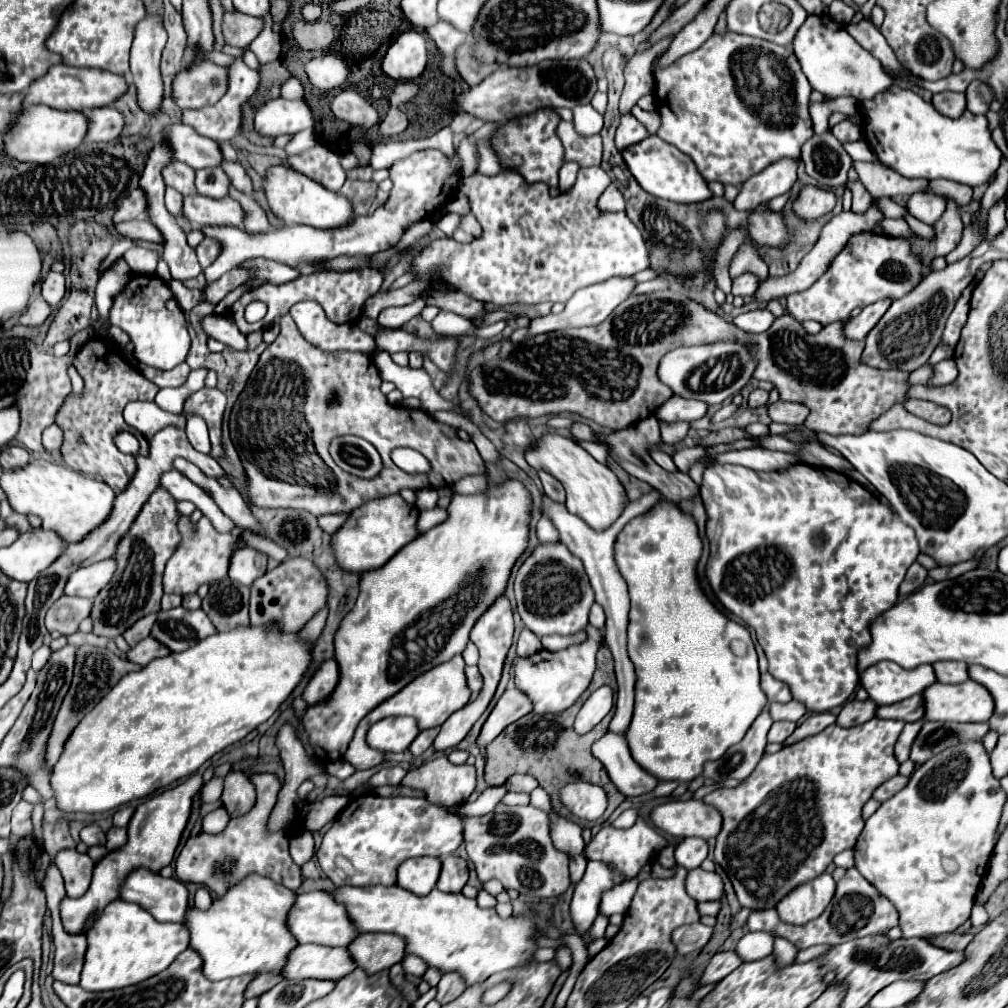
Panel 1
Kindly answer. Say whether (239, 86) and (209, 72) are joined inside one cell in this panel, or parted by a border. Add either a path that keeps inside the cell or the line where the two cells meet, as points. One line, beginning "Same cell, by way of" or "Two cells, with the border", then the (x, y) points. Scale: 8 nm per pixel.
Two cells, with the border (183, 110), (201, 109), (202, 107), (215, 105), (226, 94), (226, 91), (228, 91), (229, 71), (227, 67)

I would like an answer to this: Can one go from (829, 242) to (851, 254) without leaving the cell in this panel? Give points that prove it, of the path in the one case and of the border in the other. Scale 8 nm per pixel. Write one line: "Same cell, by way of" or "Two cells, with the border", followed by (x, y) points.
Two cells, with the border (804, 291), (812, 287), (826, 273), (830, 263), (834, 261), (840, 254), (840, 251), (848, 244), (850, 237), (861, 232), (874, 231)

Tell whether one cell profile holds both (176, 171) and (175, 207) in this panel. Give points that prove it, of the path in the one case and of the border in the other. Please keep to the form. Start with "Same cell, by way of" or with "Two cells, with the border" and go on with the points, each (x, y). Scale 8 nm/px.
Two cells, with the border (167, 186), (173, 187), (176, 191), (179, 191), (179, 194), (182, 194), (183, 198)

